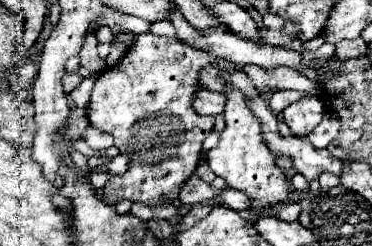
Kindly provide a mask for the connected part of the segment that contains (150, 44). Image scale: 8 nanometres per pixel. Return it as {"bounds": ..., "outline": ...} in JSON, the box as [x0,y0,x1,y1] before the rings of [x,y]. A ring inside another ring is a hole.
{"bounds":[87,33,319,207],"outline":[[[151,33],[137,35],[131,51],[115,67],[111,67],[107,73],[103,73],[95,81],[93,93],[91,93],[91,103],[87,107],[89,123],[97,129],[103,129],[103,131],[111,133],[113,139],[115,139],[115,147],[123,155],[131,157],[131,169],[127,169],[117,179],[109,179],[107,185],[105,185],[105,195],[103,197],[109,205],[115,205],[121,199],[129,199],[129,201],[139,201],[139,203],[145,203],[149,207],[155,207],[155,205],[165,203],[161,199],[163,195],[169,197],[169,201],[179,197],[179,189],[195,173],[197,163],[201,159],[201,145],[213,129],[213,119],[211,117],[201,117],[193,109],[195,91],[201,87],[197,73],[205,65],[217,65],[219,69],[225,69],[225,71],[233,71],[233,69],[245,71],[251,77],[259,95],[269,93],[273,89],[295,89],[295,91],[307,91],[311,95],[319,93],[319,87],[317,87],[315,81],[307,79],[299,71],[291,71],[289,67],[275,67],[275,71],[263,71],[261,67],[235,65],[227,59],[219,59],[219,57],[215,57],[215,55],[211,55],[203,49],[195,49],[191,45],[185,45],[177,39],[173,39],[173,37],[157,37],[157,35],[151,35]]]}

